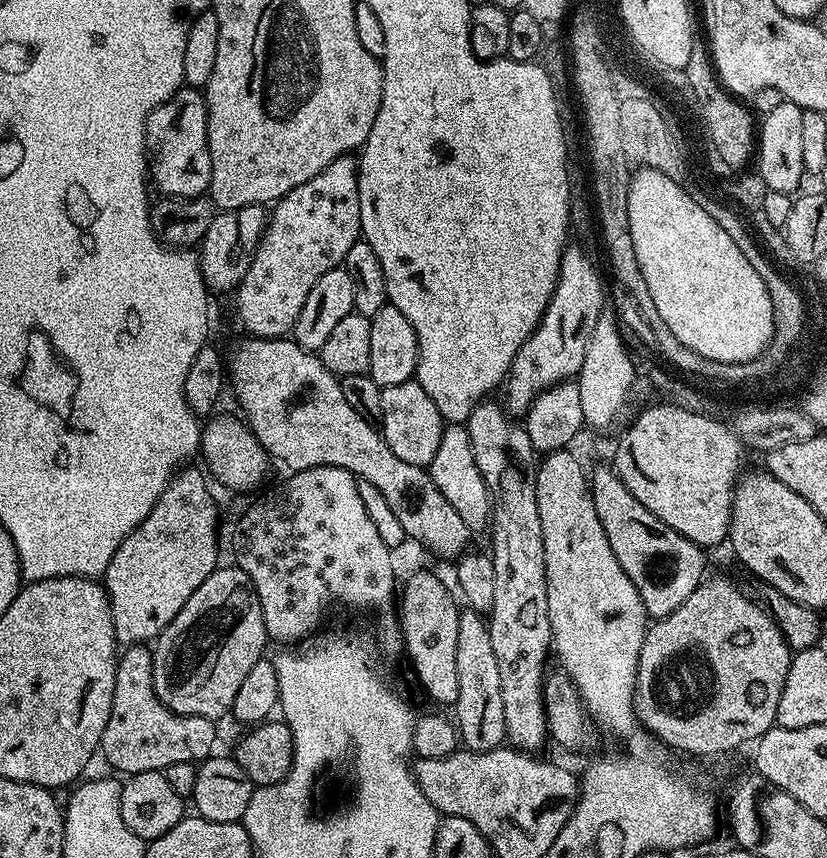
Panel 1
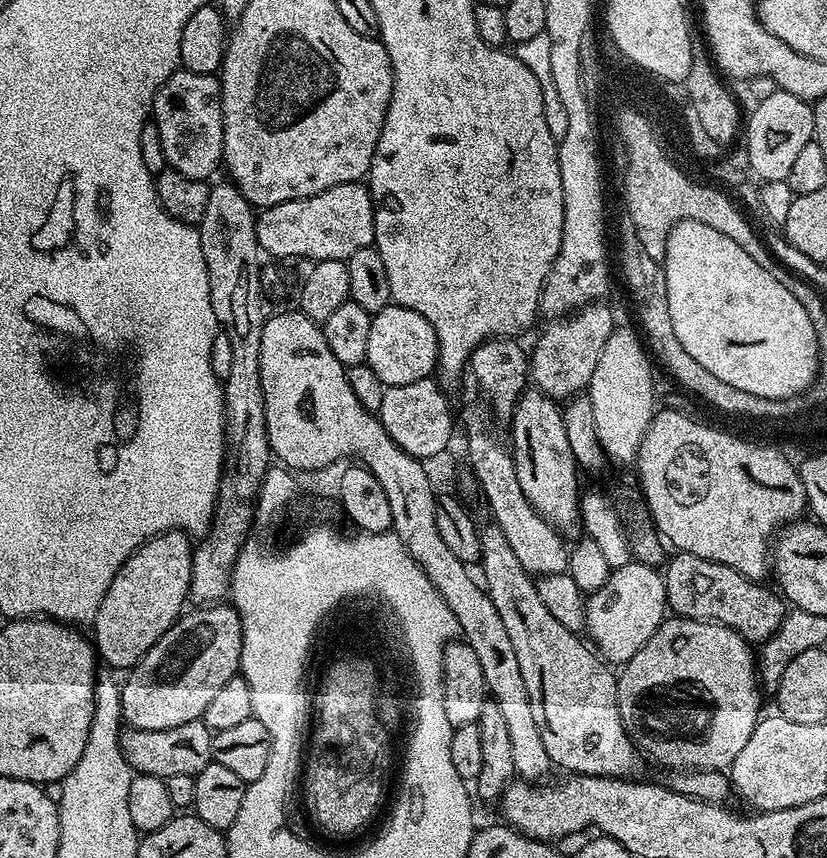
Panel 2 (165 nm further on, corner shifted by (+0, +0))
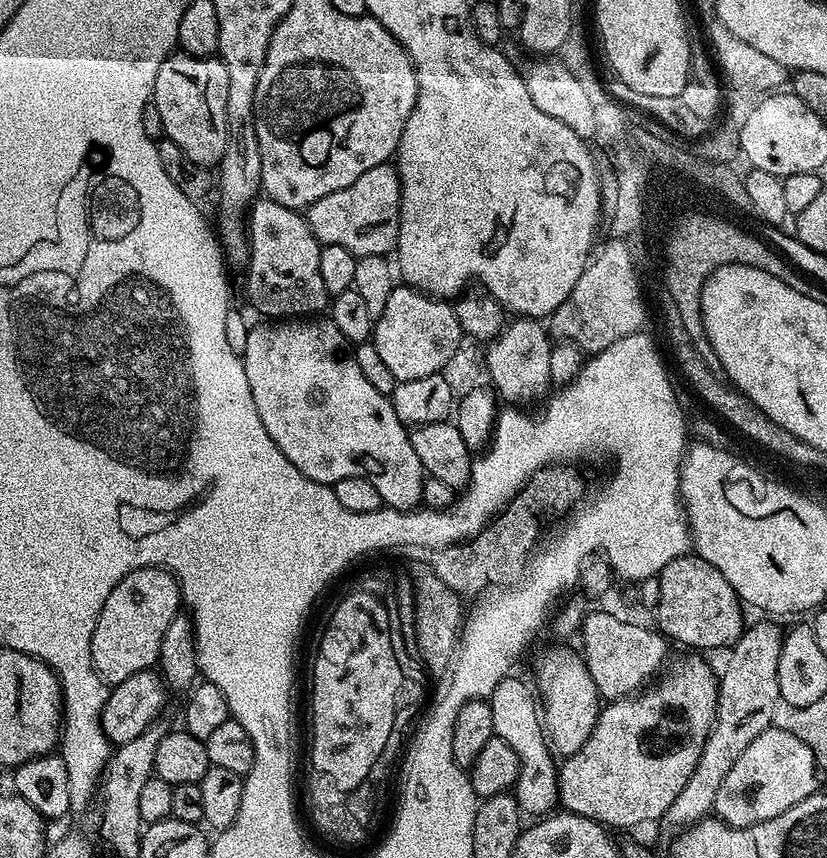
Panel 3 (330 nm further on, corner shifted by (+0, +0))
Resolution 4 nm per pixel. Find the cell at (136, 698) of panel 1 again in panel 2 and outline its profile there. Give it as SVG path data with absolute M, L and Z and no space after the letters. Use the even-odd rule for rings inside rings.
M203 719L186 722L182 726L174 726L170 730L138 730L128 728L120 733L120 748L128 759L128 765L141 776L159 776L161 780L174 778L174 774L190 774L196 776L206 765L213 763L212 738L214 733L206 727Z

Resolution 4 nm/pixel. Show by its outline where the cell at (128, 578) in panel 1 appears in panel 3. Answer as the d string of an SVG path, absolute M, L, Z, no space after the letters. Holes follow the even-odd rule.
M139 568L126 574L106 598L92 635L92 665L105 684L115 686L134 674L149 671L160 659L166 626L174 622L181 608L180 584L168 569Z

